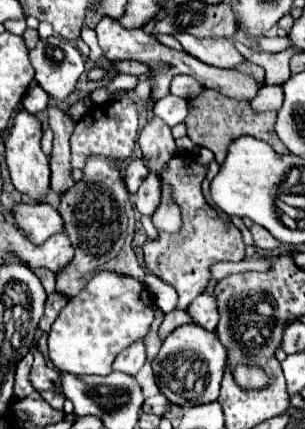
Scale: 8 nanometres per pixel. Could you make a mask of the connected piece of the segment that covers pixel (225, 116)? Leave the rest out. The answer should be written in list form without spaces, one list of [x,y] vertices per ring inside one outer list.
[[[205,90],[201,92],[197,98],[189,100],[189,116],[185,118],[185,126],[187,126],[187,136],[197,144],[197,146],[205,146],[215,154],[215,160],[219,164],[225,162],[227,156],[227,148],[233,140],[237,140],[239,136],[253,136],[259,138],[263,142],[267,142],[275,152],[279,154],[287,154],[289,150],[285,148],[285,144],[277,138],[273,124],[275,124],[277,112],[263,112],[257,114],[251,110],[249,102],[237,102],[231,98],[225,98],[223,94],[217,94],[215,90]]]

